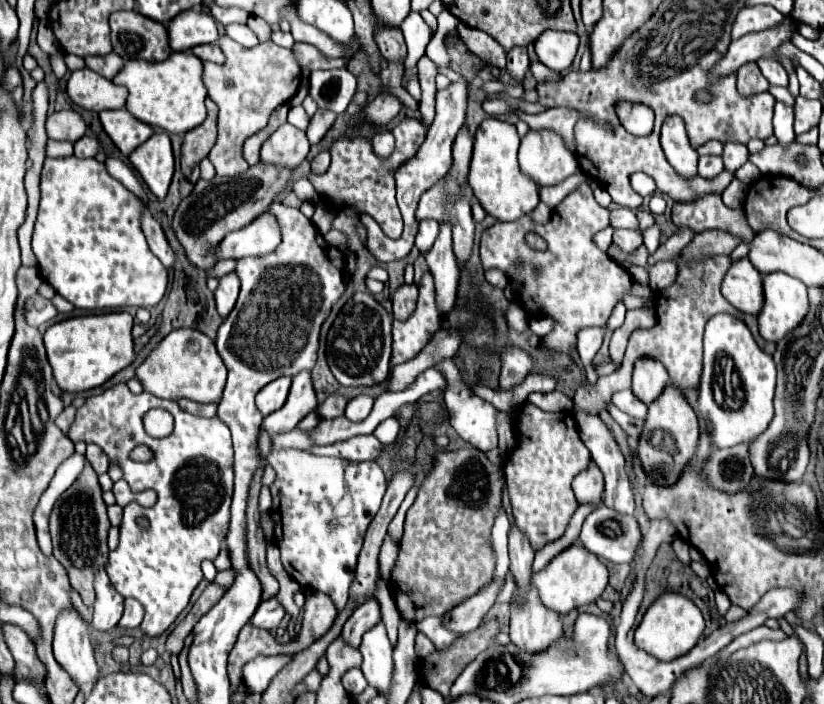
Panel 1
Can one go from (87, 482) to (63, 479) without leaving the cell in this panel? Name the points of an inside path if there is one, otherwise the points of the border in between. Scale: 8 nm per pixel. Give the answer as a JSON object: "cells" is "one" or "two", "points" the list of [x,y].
{"cells":"two","points":[[52,555],[49,519],[53,506],[61,497],[61,494],[77,480],[79,474],[83,471],[86,461]]}

